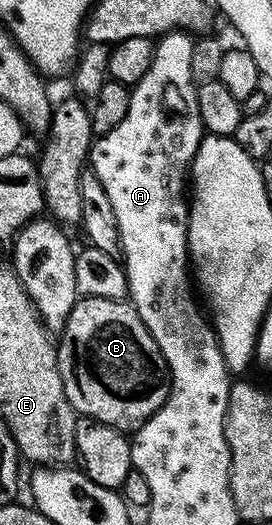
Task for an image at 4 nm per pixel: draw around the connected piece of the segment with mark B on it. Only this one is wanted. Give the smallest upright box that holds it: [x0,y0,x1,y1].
[56,296,170,434]

